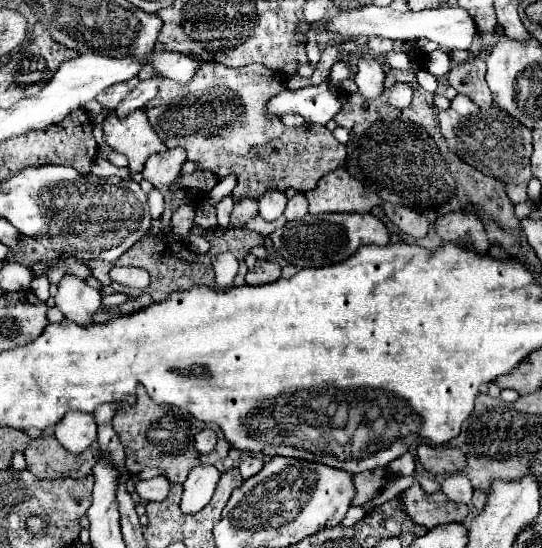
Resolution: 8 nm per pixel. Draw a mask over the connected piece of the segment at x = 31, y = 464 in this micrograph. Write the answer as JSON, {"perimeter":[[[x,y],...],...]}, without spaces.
{"perimeter":[[[49,428],[41,438],[33,438],[23,454],[27,470],[31,470],[37,478],[85,478],[91,474],[99,456],[95,448],[87,448],[79,455],[67,452],[57,442],[53,428]]]}

